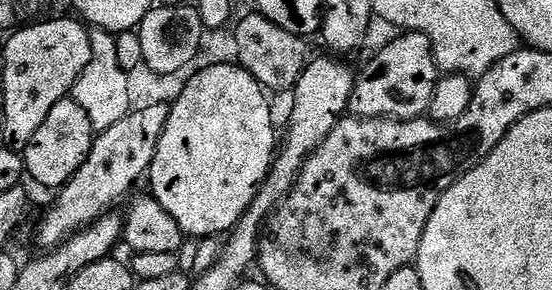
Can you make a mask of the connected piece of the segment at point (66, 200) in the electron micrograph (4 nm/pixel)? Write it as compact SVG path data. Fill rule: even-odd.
M159 104L145 110L132 110L123 120L102 131L93 142L87 160L70 182L56 191L57 199L37 226L37 242L42 251L52 252L85 229L117 203L141 177L148 173L151 160L158 151L163 128L170 115L170 105Z

